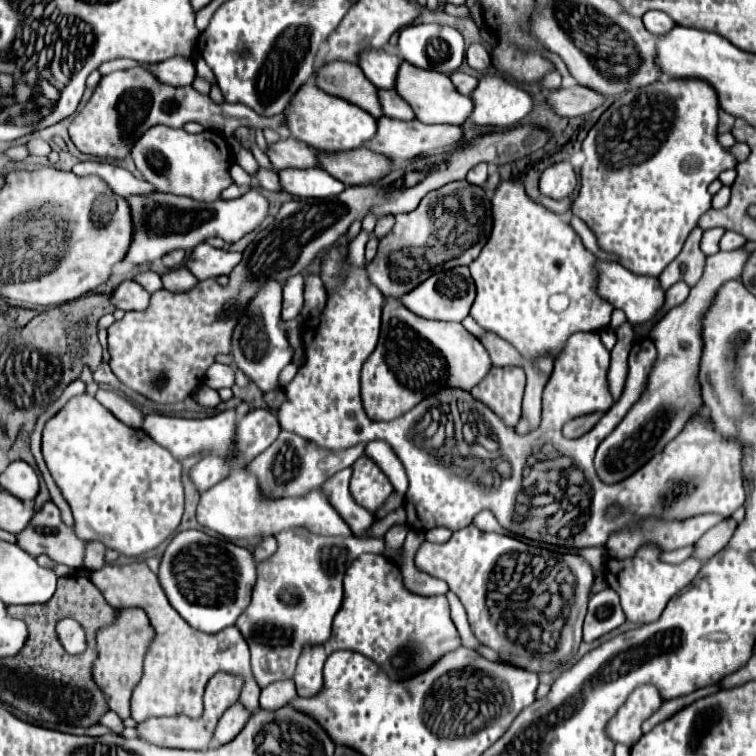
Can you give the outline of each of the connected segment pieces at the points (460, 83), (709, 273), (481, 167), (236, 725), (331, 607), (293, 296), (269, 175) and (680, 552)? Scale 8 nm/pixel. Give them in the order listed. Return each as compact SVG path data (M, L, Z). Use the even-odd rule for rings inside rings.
M455 71L455 73L451 73L449 77L451 77L451 81L453 81L455 89L457 89L457 91L461 91L463 95L469 95L469 93L473 91L473 87L477 85L477 79L475 79L475 77L465 75L465 73L461 73L461 71Z
M719 251L707 257L705 273L699 283L691 289L689 297L667 311L667 315L651 329L651 339L657 347L657 361L651 371L649 383L641 399L631 407L631 411L623 417L623 421L613 429L613 433L599 445L595 457L597 475L607 483L617 483L635 473L645 461L649 461L657 451L661 451L687 423L687 419L701 405L701 389L697 381L699 359L701 359L701 317L711 305L713 295L719 285L729 279L739 279L743 265L747 261L749 251ZM683 343L687 347L683 347Z
M479 163L475 165L469 173L467 173L467 181L473 185L483 185L487 181L487 163Z
M239 701L235 703L235 707L229 707L217 723L217 729L213 735L215 743L223 745L223 743L229 743L231 739L235 739L239 729L243 729L243 725L247 723L247 717L251 717L251 713L247 713L247 709L243 709L243 705L239 705Z
M285 529L283 533L275 533L275 539L279 549L267 561L257 563L257 583L253 587L251 603L239 615L239 631L243 633L251 651L251 673L261 689L273 681L291 679L295 663L307 643L319 645L329 639L333 617L343 599L343 575L353 559L364 553L385 553L383 537L317 537L305 529Z
M303 275L289 277L283 287L283 311L281 311L281 321L291 321L301 315L303 309L303 285L305 279Z
M259 167L259 171L255 173L255 179L257 179L257 183L259 183L263 189L267 189L267 191L281 191L281 187L279 187L279 177L277 177L277 173L271 171L271 169Z
M683 547L683 549L677 549L677 551L661 553L661 561L665 561L665 563L681 563L691 555L691 551L693 551L693 547Z

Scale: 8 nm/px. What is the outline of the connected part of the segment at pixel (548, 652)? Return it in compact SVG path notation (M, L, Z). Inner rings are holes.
M469 525L455 531L443 545L425 541L417 551L415 567L437 579L443 579L449 585L449 589L467 609L469 625L477 641L497 651L499 657L509 665L533 673L549 673L579 649L581 625L595 581L591 565L581 555L555 553L539 545L523 543L509 535L483 533L475 525Z

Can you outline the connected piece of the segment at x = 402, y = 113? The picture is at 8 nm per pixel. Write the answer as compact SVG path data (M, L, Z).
M377 89L377 93L379 93L379 103L383 105L383 115L401 121L415 119L411 107L397 95L395 89Z

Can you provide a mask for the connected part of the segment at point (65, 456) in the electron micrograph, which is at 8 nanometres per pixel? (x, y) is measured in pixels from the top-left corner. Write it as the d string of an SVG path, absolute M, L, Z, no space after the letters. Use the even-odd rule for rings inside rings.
M91 395L73 397L45 423L41 453L73 511L79 539L101 541L123 555L139 557L163 543L181 523L181 463L143 431L119 423Z

